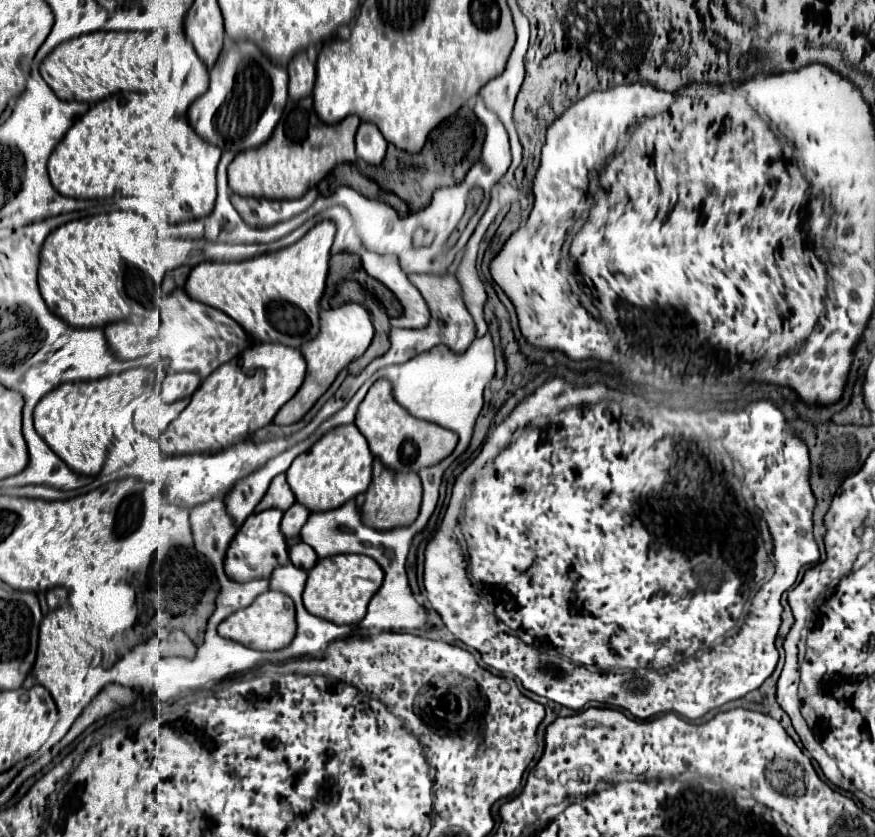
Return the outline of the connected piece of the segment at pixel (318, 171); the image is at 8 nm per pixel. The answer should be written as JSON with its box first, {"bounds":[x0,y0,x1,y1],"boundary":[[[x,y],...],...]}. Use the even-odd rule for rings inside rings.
{"bounds":[229,98,361,200],"boundary":[[[311,98],[303,100],[289,100],[285,106],[285,112],[275,126],[273,136],[259,148],[239,152],[235,160],[229,164],[229,188],[233,192],[239,192],[241,196],[267,196],[271,200],[289,200],[289,198],[299,198],[303,192],[309,188],[317,186],[339,162],[355,162],[355,132],[359,128],[361,120],[357,116],[347,116],[345,120],[337,124],[325,124],[317,118]]]}

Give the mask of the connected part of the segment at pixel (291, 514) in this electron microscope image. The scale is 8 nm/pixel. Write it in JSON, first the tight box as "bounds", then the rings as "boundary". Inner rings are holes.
{"bounds":[281,502,309,538],"boundary":[[[295,502],[295,504],[285,512],[285,516],[283,516],[283,520],[281,520],[281,532],[285,534],[285,538],[297,536],[299,530],[303,528],[303,524],[307,522],[307,518],[309,518],[309,510],[307,510],[303,504]]]}

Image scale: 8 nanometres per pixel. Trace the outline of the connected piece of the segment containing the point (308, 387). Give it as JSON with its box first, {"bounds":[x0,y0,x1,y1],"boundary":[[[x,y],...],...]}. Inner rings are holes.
{"bounds":[273,304,373,426],"boundary":[[[343,304],[339,308],[321,310],[319,336],[301,346],[301,352],[303,352],[303,358],[305,358],[307,364],[303,388],[299,388],[299,396],[295,396],[295,400],[291,400],[291,404],[285,404],[277,412],[273,422],[279,424],[279,426],[287,426],[287,424],[299,422],[309,412],[309,408],[327,392],[327,388],[333,384],[335,376],[351,360],[359,358],[367,350],[371,340],[373,340],[373,324],[371,324],[369,312],[363,306],[359,306],[359,304]]]}

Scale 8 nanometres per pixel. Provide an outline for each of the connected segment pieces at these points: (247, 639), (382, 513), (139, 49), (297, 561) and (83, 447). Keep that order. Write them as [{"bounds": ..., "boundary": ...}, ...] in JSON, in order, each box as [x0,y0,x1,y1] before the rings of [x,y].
[{"bounds":[219,590,295,650],"boundary":[[[267,590],[253,600],[251,606],[233,612],[219,624],[219,636],[235,640],[253,650],[281,650],[295,636],[295,608],[293,600],[277,590]]]},{"bounds":[361,460,421,530],"boundary":[[[373,460],[373,480],[367,492],[363,494],[361,504],[361,518],[363,524],[377,530],[391,530],[397,526],[413,524],[415,516],[419,514],[421,504],[421,480],[415,472],[393,472],[391,468],[383,466],[381,460]]]},{"bounds":[41,32,157,104],"boundary":[[[93,32],[59,44],[43,62],[41,76],[63,100],[95,104],[115,92],[151,92],[157,48],[145,32]]]},{"bounds":[289,542,317,570],"boundary":[[[297,542],[295,546],[291,546],[289,548],[289,558],[297,568],[303,568],[303,570],[311,570],[317,562],[315,550],[305,542]]]},{"bounds":[35,378,107,474],"boundary":[[[107,378],[67,382],[51,390],[35,408],[35,430],[73,472],[99,474],[107,452]]]}]

